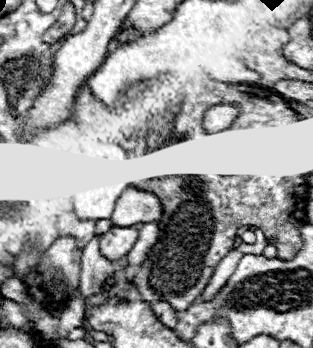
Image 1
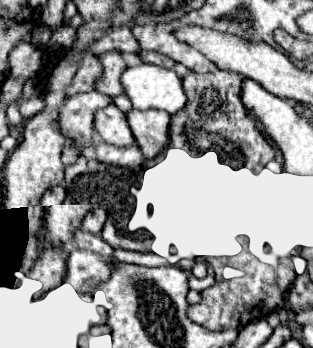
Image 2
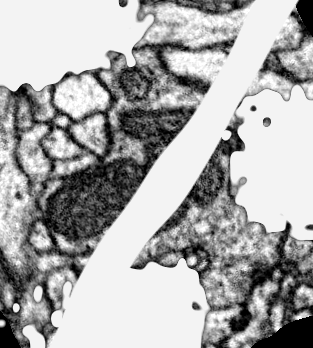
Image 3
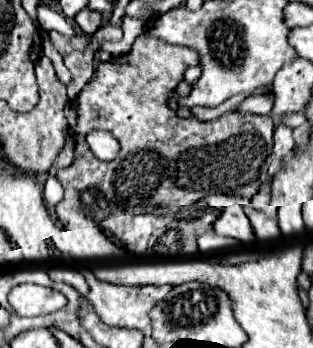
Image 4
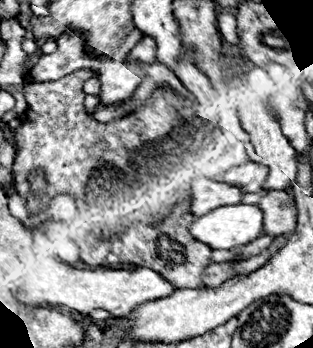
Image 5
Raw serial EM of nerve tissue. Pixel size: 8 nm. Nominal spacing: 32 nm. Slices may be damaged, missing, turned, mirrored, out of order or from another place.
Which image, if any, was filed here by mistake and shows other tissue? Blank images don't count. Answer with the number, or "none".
none

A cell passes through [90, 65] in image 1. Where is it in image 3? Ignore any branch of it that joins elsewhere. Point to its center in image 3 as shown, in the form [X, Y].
[168, 23]

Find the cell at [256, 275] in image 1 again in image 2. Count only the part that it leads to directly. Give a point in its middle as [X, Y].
[146, 302]

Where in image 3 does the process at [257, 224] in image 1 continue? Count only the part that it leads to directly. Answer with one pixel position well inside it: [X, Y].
[161, 125]

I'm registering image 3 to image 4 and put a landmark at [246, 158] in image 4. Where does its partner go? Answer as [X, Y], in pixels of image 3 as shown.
[72, 212]

